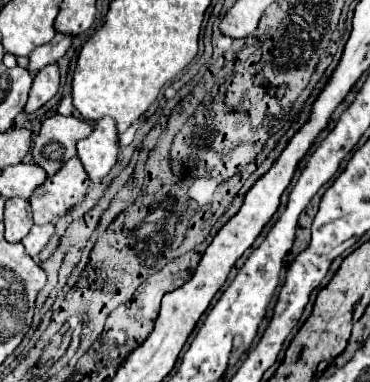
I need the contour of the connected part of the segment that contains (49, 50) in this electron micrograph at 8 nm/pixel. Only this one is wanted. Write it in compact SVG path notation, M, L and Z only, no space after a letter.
M56 33L56 37L50 43L42 45L42 47L34 49L34 53L30 53L30 67L28 69L32 73L36 73L36 69L42 69L42 67L46 67L50 63L56 63L58 59L62 59L66 55L72 41L74 41L74 35Z

